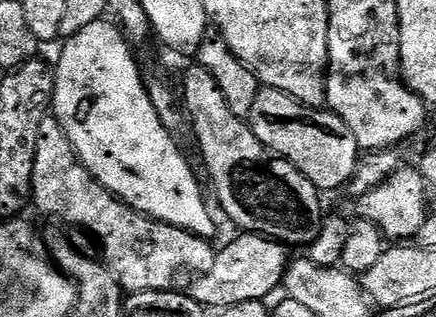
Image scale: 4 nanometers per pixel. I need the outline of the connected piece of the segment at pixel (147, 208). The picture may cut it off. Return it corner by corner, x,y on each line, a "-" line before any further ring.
107,19
99,20
63,41
60,61
54,64
58,73
58,94
52,98
51,111
66,130
66,138
70,138
77,158
103,188
126,200
139,212
153,216
155,220
174,224
196,236
215,237
216,224
212,221
212,212
200,193
200,184
187,158
172,141
175,140
173,133
162,126
158,110
154,108
154,102
150,100
144,85
142,68
136,65
132,57
133,45
115,23
108,23

